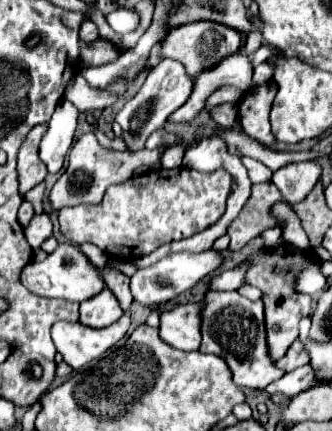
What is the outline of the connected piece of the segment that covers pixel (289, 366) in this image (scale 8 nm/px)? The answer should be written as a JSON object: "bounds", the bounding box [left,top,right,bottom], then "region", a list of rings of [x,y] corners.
{"bounds":[275,340,311,372],"region":[[[295,340],[295,342],[291,344],[289,352],[287,352],[281,360],[277,360],[275,366],[281,368],[283,372],[291,372],[291,370],[295,370],[295,368],[299,368],[299,366],[309,364],[309,360],[311,360],[311,358],[309,358],[303,342],[301,342],[301,340]]]}

